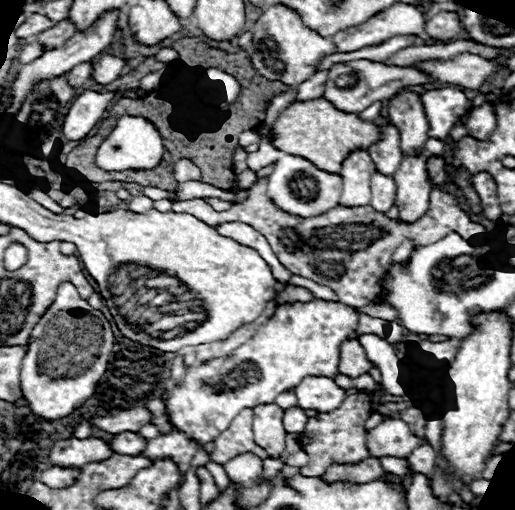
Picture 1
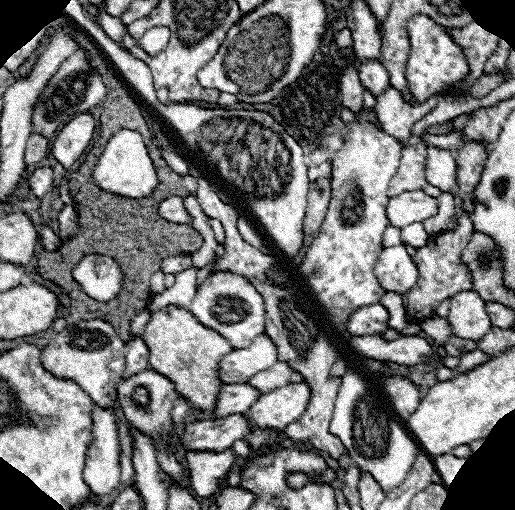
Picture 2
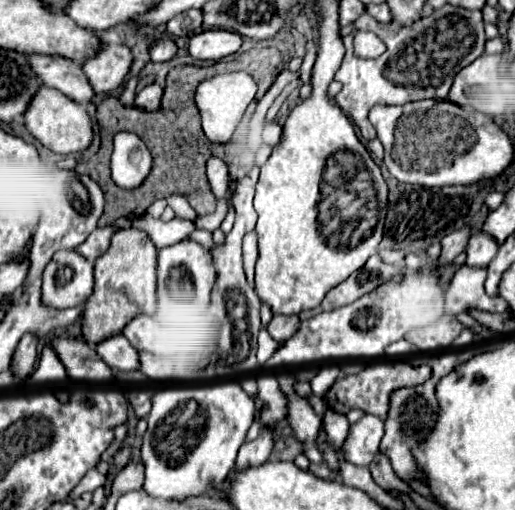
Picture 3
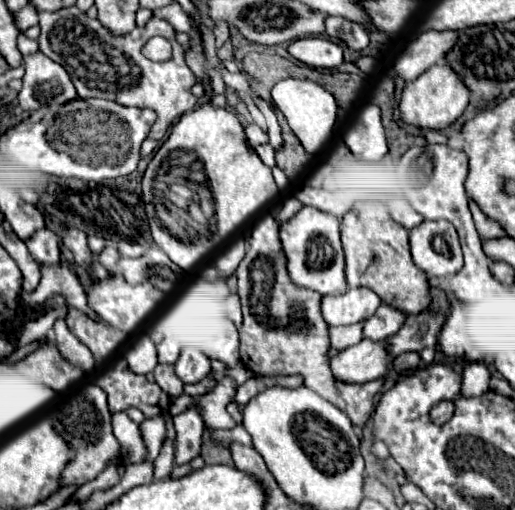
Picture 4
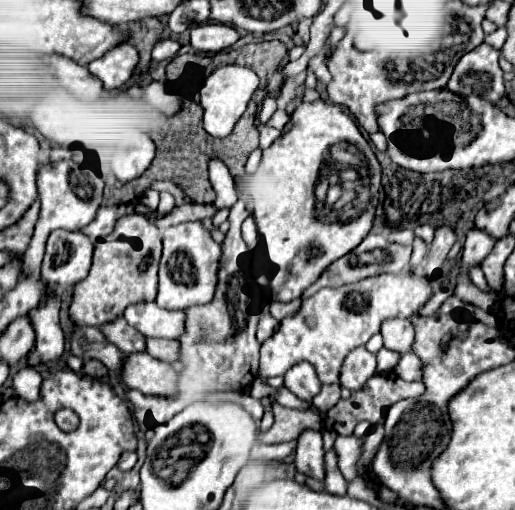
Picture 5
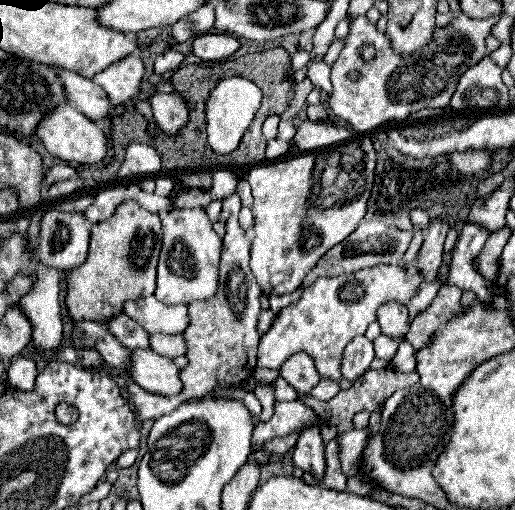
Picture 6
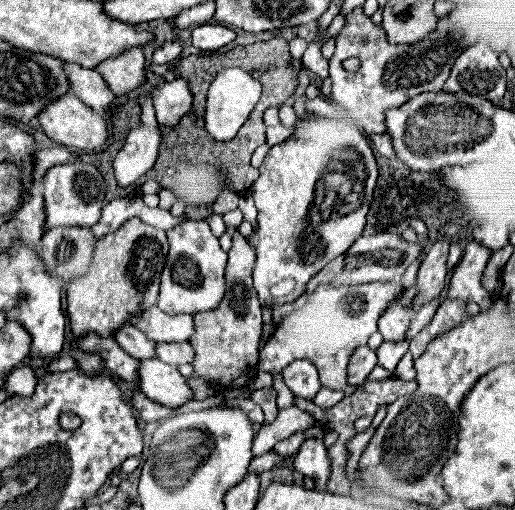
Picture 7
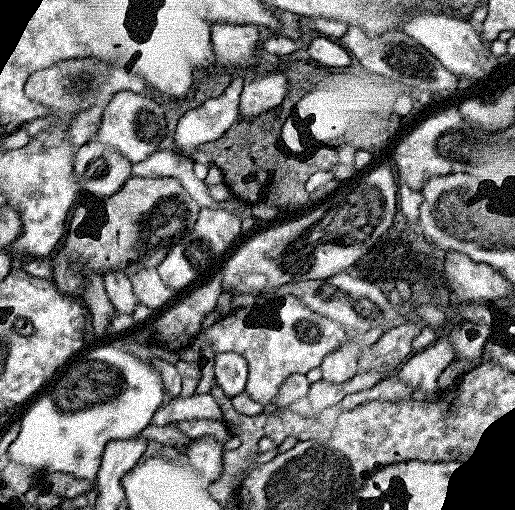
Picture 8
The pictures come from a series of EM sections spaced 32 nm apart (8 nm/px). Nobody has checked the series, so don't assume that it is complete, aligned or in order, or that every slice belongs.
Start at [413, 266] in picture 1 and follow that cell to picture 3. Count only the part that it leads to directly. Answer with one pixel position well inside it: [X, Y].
[194, 434]

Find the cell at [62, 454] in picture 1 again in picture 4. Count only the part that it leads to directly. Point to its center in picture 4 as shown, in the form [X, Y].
[23, 219]

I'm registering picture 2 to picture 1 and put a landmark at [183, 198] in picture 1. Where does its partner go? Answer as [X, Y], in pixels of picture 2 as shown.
[196, 193]

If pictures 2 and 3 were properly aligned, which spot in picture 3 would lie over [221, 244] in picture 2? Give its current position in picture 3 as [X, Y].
[222, 230]

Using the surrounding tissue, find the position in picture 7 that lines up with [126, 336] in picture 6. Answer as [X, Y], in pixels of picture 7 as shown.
[128, 343]

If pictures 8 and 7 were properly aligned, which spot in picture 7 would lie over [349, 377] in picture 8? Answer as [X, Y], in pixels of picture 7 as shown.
[406, 325]

